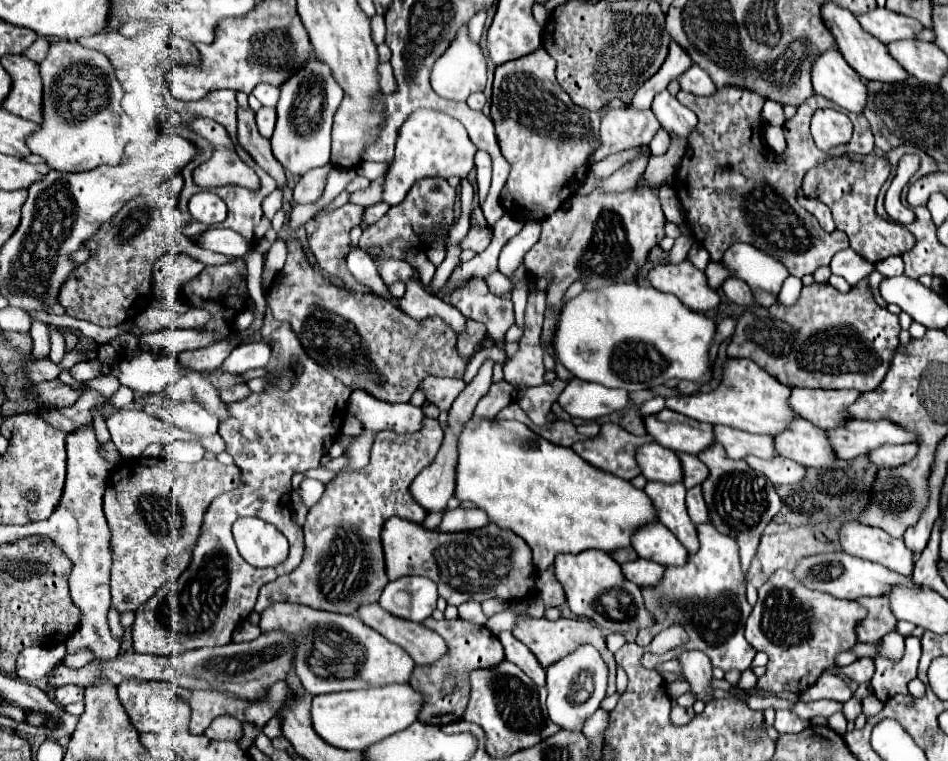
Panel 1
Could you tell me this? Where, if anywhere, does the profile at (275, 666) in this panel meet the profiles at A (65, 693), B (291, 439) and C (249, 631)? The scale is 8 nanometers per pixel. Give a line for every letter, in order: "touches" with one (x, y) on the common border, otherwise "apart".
A: touches (70, 684)
B: touches (144, 653)
C: touches (247, 641)

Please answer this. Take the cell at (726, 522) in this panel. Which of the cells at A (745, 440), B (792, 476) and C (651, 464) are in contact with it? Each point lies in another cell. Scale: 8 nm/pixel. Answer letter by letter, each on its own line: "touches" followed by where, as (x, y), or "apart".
A: touches (727, 453)
B: touches (759, 472)
C: apart

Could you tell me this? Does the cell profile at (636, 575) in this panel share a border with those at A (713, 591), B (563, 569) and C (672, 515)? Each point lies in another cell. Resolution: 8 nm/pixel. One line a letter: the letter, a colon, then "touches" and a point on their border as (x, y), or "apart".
A: touches (658, 584)
B: touches (629, 579)
C: apart

